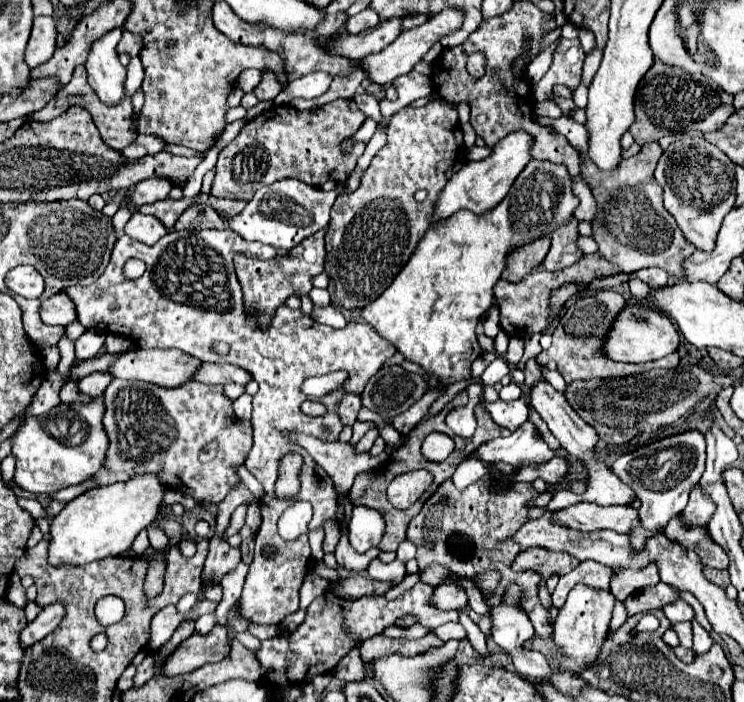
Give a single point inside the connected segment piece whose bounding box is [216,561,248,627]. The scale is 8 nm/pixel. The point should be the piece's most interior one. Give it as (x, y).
(231, 585)

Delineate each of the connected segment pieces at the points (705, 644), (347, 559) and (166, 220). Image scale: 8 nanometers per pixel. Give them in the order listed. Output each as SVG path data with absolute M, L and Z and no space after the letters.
M692 619L692 629L694 629L694 653L706 653L706 649L710 649L710 645L712 645L712 639L710 639L710 635L702 629L702 625L696 621L696 619Z
M346 535L340 537L340 543L338 543L338 547L336 547L336 559L338 559L338 563L344 565L348 571L364 571L364 569L376 559L379 553L380 550L377 547L373 547L363 554L357 553L348 545Z
M162 199L162 201L156 201L156 203L150 203L150 205L142 205L138 207L140 213L146 213L146 215L152 215L156 219L162 221L162 225L166 225L168 231L172 231L174 223L178 221L178 217L182 215L182 211L192 203L192 199L180 199L180 201L174 201L174 199Z

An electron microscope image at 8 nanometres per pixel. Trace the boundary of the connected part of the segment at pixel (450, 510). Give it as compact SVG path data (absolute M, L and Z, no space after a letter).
M496 473L492 475L484 475L482 479L478 479L476 483L472 483L470 487L466 487L464 491L458 491L454 487L454 483L450 479L446 479L442 485L438 485L438 489L428 497L428 501L424 503L424 507L420 509L420 513L410 521L408 525L408 541L412 541L416 547L418 547L418 553L416 553L416 561L420 563L420 571L426 569L426 565L430 563L438 563L438 565L446 565L448 569L452 569L458 577L466 577L466 579L474 579L474 575L482 573L482 571L500 571L502 579L498 583L496 589L492 589L484 599L490 607L494 605L500 605L502 603L502 597L508 589L508 585L518 585L520 591L522 591L522 609L528 613L534 629L536 629L536 635L540 639L548 639L552 635L552 623L558 615L556 609L548 609L542 605L540 597L538 597L538 585L532 585L532 579L530 579L530 585L526 581L514 581L516 577L514 571L510 569L510 563L514 561L514 557L518 555L518 545L514 545L510 541L510 537L526 523L526 503L534 497L538 497L540 493L530 485L530 483L518 483L514 479L506 479L506 477L500 477Z

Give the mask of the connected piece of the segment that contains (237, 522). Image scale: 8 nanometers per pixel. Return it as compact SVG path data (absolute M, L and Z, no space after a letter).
M240 505L232 513L230 518L230 524L225 531L224 537L230 537L240 531L240 529L245 525L245 516L247 512L247 505Z

